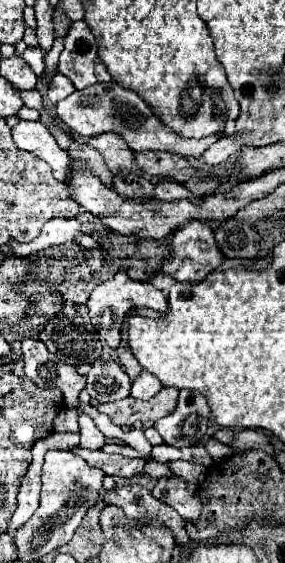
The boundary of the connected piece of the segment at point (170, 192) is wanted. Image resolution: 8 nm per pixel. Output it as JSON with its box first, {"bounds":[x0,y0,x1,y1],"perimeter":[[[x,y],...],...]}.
{"bounds":[153,179,201,203],"perimeter":[[[163,179],[155,185],[155,193],[153,193],[157,199],[161,201],[179,201],[179,199],[189,199],[193,203],[201,203],[201,199],[195,199],[183,185],[179,185],[177,181],[171,181],[171,179]]]}

